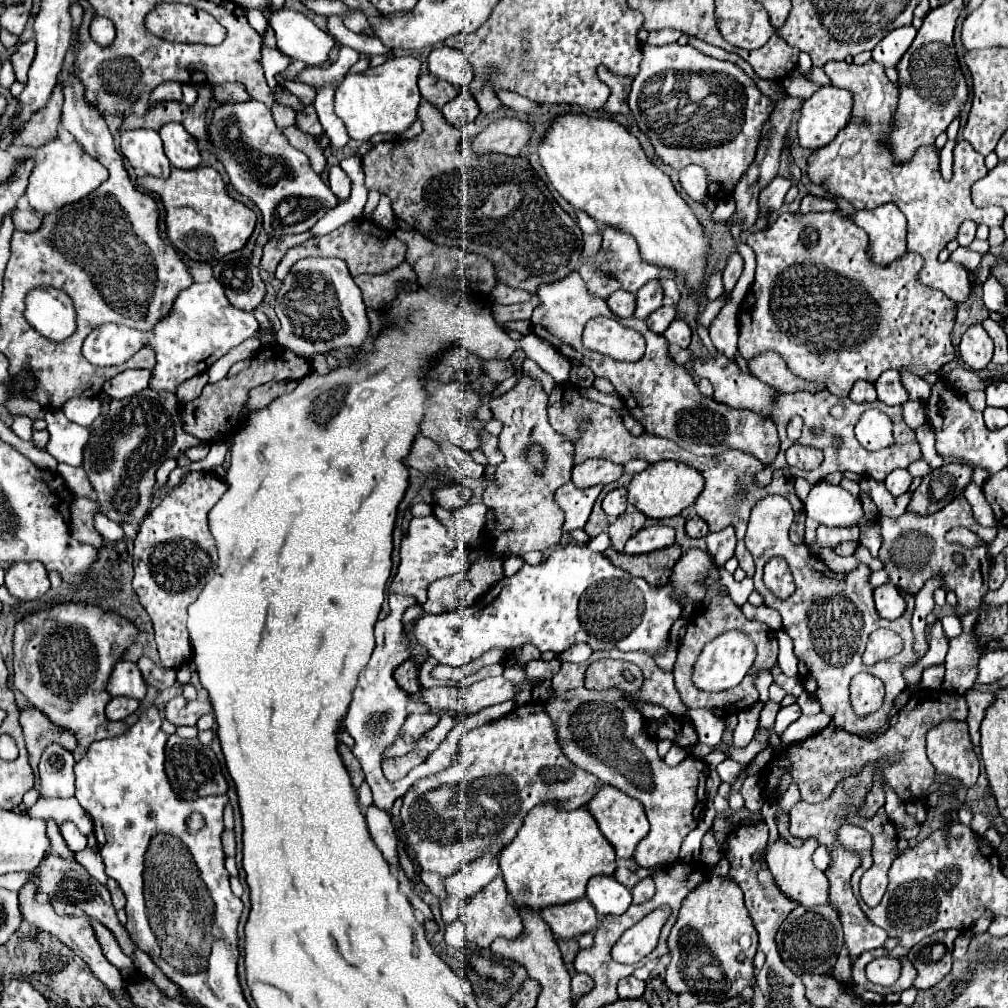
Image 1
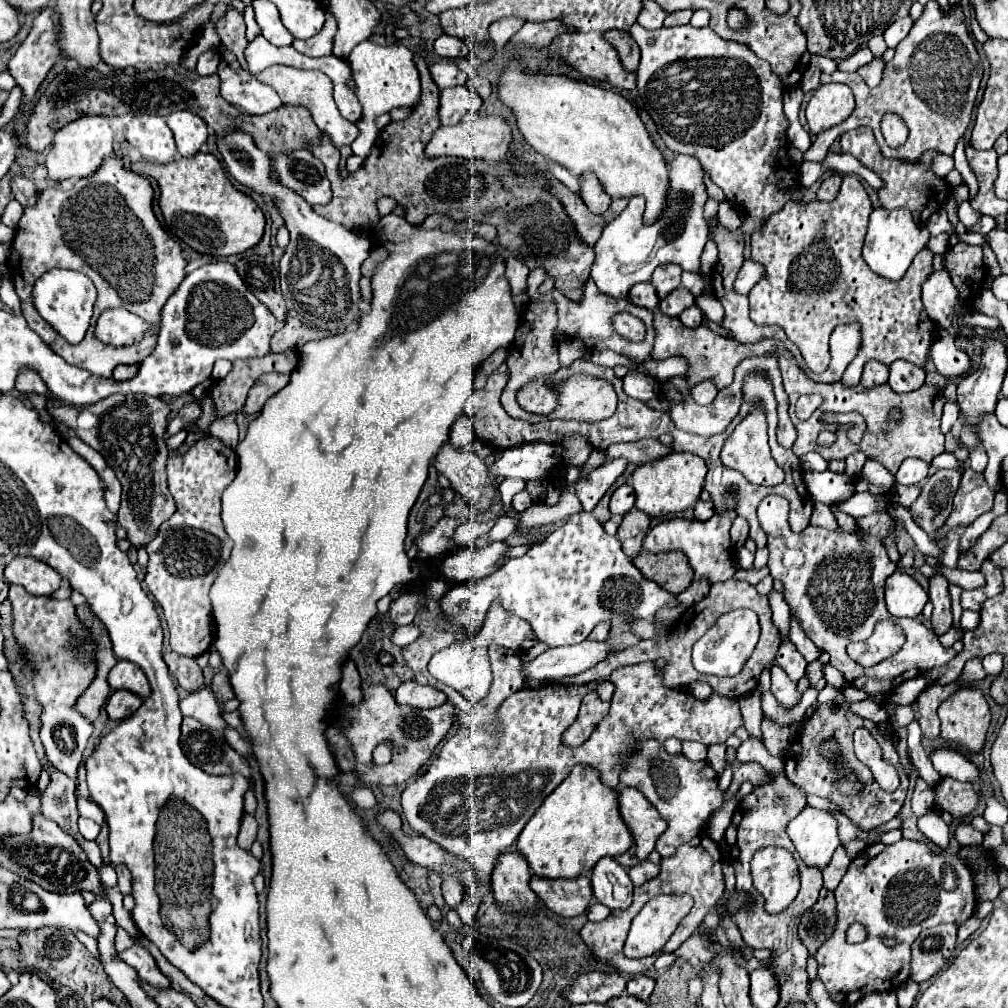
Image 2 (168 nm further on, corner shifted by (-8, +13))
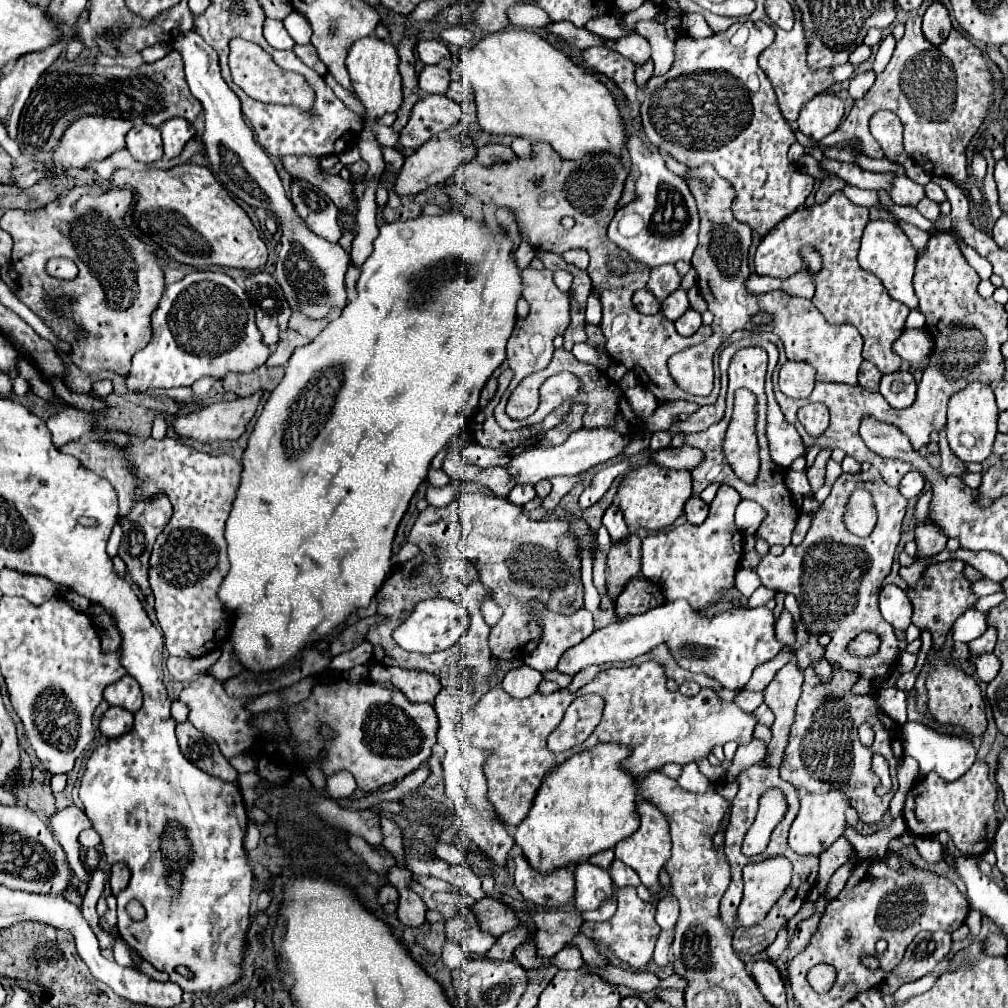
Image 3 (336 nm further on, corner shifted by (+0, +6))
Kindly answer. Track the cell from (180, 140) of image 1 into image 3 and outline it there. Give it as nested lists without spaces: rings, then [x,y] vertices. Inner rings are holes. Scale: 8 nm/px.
[[[181,117],[165,121],[159,129],[163,135],[163,149],[169,159],[175,159],[177,155],[181,155],[187,141],[191,141],[195,137],[195,127]]]

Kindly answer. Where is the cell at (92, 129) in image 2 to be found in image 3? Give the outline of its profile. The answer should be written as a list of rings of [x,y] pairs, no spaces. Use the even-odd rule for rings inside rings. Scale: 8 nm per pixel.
[[[81,117],[63,133],[59,145],[53,149],[53,167],[57,173],[67,169],[85,169],[91,161],[103,161],[111,153],[125,147],[125,135],[133,127],[131,121],[113,119],[113,117]]]

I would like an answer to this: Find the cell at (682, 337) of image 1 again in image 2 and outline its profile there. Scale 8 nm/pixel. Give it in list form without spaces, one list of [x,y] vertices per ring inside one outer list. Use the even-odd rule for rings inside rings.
[[[691,306],[691,308],[687,308],[687,310],[681,312],[679,320],[681,320],[687,328],[697,328],[697,326],[703,324],[703,312],[701,312],[697,306]]]

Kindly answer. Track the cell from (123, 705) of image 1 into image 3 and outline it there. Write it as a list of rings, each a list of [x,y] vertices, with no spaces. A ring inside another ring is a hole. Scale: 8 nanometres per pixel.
[[[109,707],[105,711],[105,715],[101,717],[101,723],[99,723],[99,731],[105,735],[105,737],[119,737],[123,735],[125,731],[129,731],[133,725],[133,713],[131,711],[125,711],[121,707]]]

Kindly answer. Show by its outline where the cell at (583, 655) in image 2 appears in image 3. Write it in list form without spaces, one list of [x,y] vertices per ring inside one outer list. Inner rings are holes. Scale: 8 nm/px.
[[[677,599],[667,601],[647,613],[633,615],[627,621],[615,621],[603,629],[595,629],[577,647],[571,647],[561,655],[555,671],[575,677],[581,669],[589,665],[631,661],[651,651],[659,643],[669,645],[673,657],[683,669],[713,677],[731,691],[742,690],[753,669],[759,663],[773,659],[783,649],[783,645],[775,639],[773,613],[765,605],[743,611],[727,611],[715,615],[713,619],[705,619],[697,611],[693,611],[689,603],[685,603],[685,599]]]

